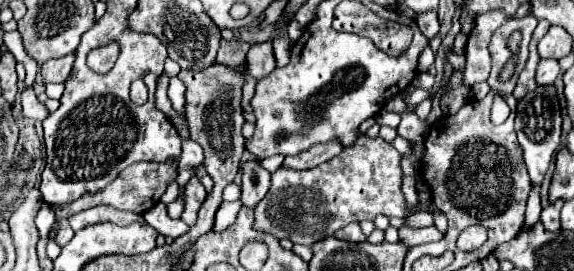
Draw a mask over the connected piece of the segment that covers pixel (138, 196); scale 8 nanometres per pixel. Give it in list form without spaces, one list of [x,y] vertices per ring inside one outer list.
[[[167,160],[165,164],[153,164],[153,162],[131,164],[129,168],[125,168],[125,172],[121,172],[121,176],[113,184],[109,184],[109,188],[105,188],[105,192],[99,192],[97,196],[83,196],[81,200],[75,200],[71,204],[51,204],[51,210],[55,212],[57,220],[69,218],[69,216],[73,216],[85,208],[97,206],[97,204],[113,204],[119,210],[131,210],[131,212],[143,214],[159,202],[161,194],[167,190],[167,184],[177,178],[177,162],[179,160]]]

